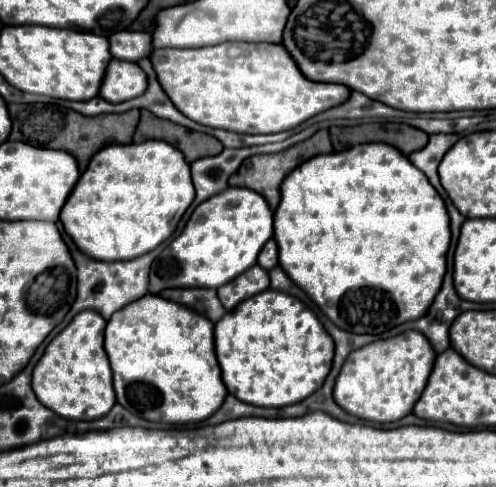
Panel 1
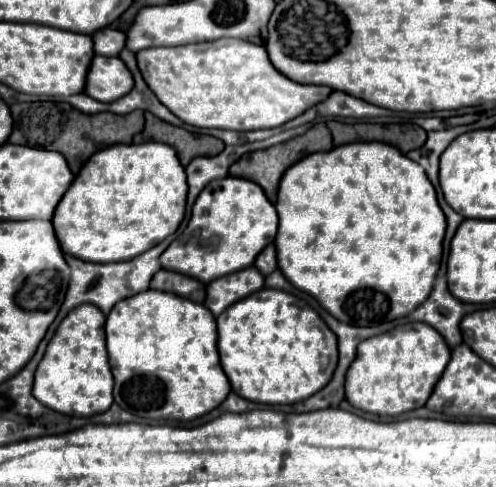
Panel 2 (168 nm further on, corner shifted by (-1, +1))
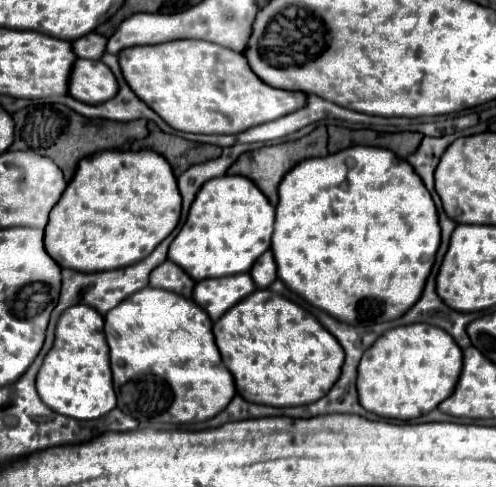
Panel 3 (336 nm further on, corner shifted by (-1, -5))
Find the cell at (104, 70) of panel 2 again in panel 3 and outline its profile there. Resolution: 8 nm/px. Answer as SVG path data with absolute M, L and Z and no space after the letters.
M76 60L72 66L68 94L84 104L102 104L114 98L118 84L110 68L100 60Z

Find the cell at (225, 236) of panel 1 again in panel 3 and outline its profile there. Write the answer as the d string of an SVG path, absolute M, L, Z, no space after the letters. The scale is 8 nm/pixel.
M220 176L208 180L188 212L188 218L168 250L168 258L200 282L240 272L250 272L254 260L270 248L274 230L274 206L244 176Z

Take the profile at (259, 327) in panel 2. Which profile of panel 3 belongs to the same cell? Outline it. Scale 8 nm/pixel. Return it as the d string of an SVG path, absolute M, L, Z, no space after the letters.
M254 290L246 300L230 308L230 312L226 312L220 320L214 322L214 336L224 364L234 376L238 394L244 400L256 404L266 406L312 404L326 396L326 392L336 384L340 368L344 364L344 350L338 344L338 340L334 340L334 336L330 336L330 332L326 332L326 328L322 328L322 324L318 324L318 320L308 310L272 290Z

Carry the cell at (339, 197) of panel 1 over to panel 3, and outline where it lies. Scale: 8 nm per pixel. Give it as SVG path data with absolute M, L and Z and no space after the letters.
M350 146L336 154L328 154L324 158L302 160L282 178L282 182L278 186L278 194L280 194L280 202L276 206L272 252L274 252L274 260L278 264L278 278L290 290L304 296L312 306L328 312L330 316L334 316L346 324L354 324L354 326L372 326L378 322L394 320L418 302L418 296L422 294L424 282L426 282L430 268L434 264L434 254L440 246L440 226L438 226L438 214L436 214L436 206L432 202L430 192L426 190L420 176L414 172L414 168L410 168L410 164L406 160L398 158L392 150L386 150L386 148Z

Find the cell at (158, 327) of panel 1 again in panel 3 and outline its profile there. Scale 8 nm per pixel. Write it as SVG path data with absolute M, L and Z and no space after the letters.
M146 286L142 292L130 296L106 314L104 334L108 340L110 364L114 374L114 388L118 394L118 408L150 424L184 424L210 420L222 412L234 398L236 388L230 370L224 366L218 346L212 334L212 320L194 304L174 292L162 292L158 288Z

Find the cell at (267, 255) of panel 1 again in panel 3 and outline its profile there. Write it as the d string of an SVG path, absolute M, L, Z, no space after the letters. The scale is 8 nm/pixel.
M270 250L254 262L254 268L250 268L250 276L256 288L268 288L276 280L276 262Z

